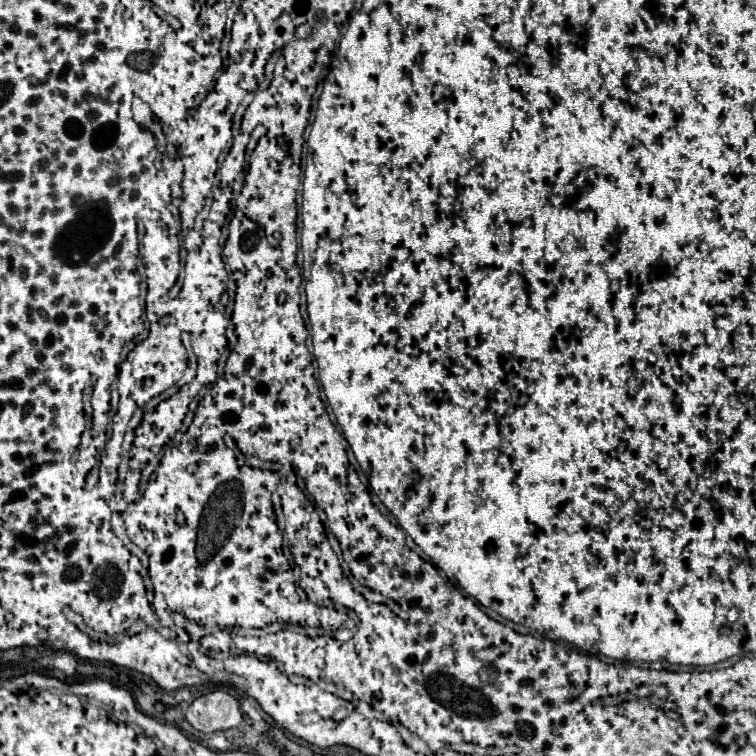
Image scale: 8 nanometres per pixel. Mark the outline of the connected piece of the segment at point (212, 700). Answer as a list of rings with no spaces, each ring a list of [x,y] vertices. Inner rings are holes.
[[[223,690],[199,696],[185,712],[187,722],[205,734],[229,730],[243,722],[241,704]]]

